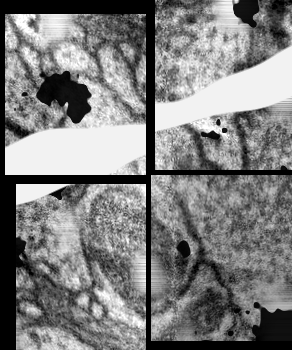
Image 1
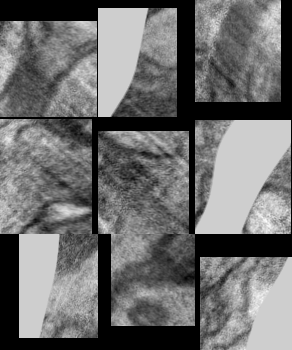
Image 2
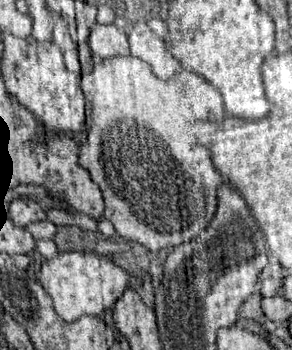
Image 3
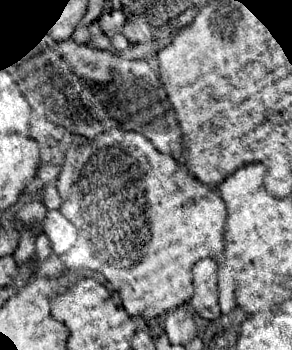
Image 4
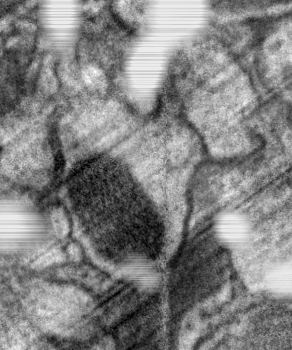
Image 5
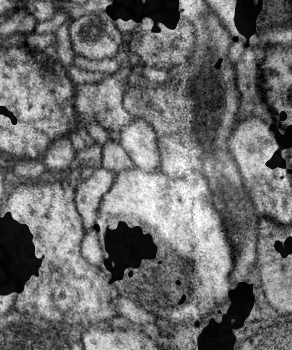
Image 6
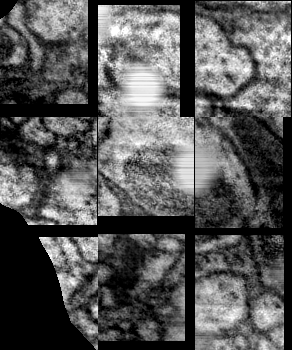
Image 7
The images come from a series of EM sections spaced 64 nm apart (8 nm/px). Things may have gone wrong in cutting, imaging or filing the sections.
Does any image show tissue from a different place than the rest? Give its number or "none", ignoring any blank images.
none

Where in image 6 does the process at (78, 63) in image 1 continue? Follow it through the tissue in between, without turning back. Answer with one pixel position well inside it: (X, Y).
(140, 140)

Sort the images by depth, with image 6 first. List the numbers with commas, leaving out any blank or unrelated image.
6, 2, 7, 5, 4, 3, 1

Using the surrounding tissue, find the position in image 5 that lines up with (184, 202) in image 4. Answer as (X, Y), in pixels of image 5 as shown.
(171, 166)

